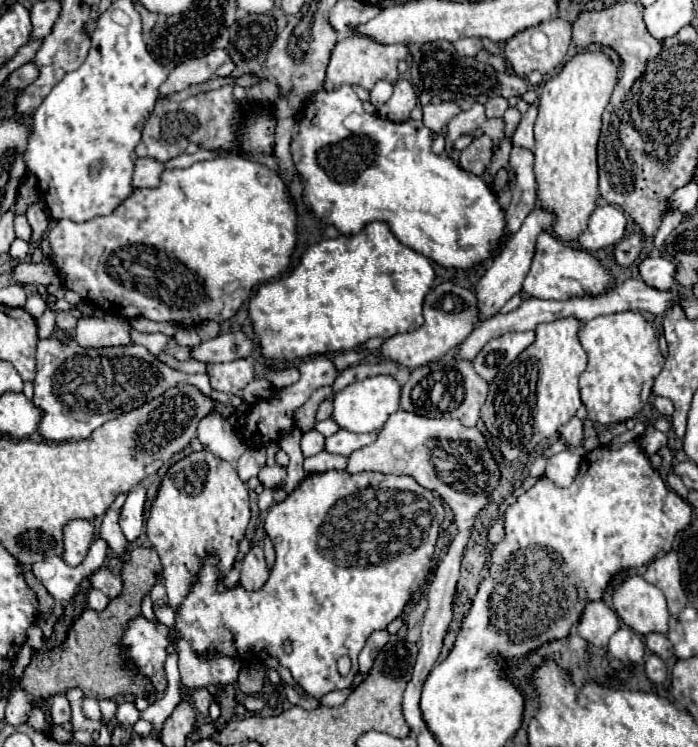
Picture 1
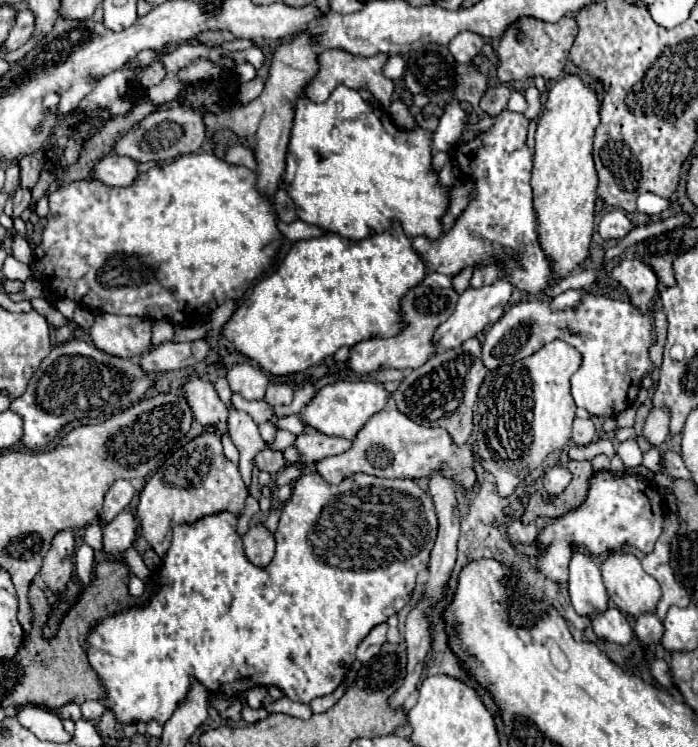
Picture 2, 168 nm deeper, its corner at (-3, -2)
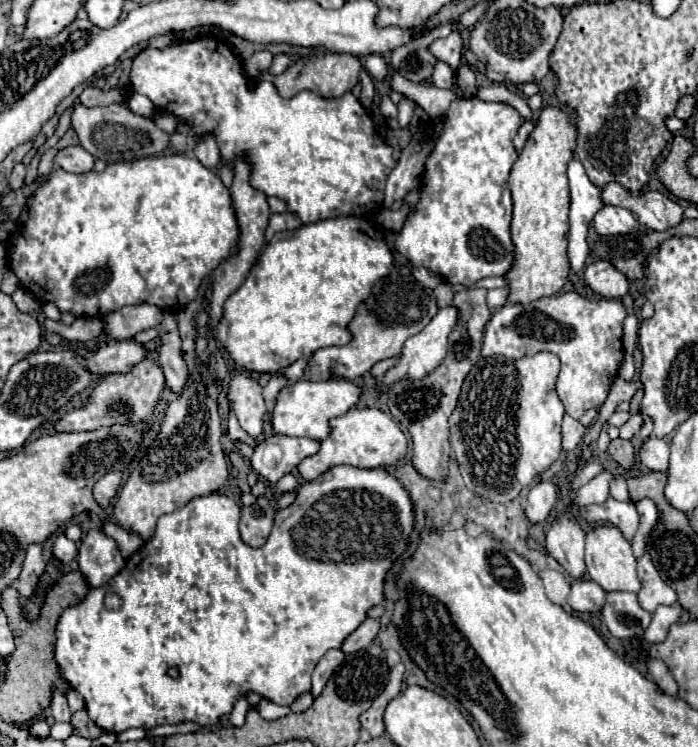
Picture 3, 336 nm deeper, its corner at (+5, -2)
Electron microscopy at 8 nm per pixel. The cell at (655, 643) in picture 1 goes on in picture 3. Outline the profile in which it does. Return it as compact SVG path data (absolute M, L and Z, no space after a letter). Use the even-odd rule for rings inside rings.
M607 592L601 616L609 632L617 638L643 636L651 620L651 614L639 606L637 594L633 592Z

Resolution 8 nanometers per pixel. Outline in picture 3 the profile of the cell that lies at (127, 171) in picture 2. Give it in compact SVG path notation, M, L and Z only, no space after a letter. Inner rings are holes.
M69 146L69 148L59 150L53 162L57 166L61 166L65 172L81 174L81 172L89 172L93 168L95 158L89 152L85 152L81 146Z

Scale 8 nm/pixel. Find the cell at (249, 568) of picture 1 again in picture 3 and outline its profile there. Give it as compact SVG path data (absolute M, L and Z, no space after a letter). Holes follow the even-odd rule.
M259 496L251 506L241 508L241 540L253 548L259 548L265 544L275 518L275 506L267 496Z

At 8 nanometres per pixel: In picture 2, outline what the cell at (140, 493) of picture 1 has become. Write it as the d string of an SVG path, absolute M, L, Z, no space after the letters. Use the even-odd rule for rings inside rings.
M125 508L111 524L103 528L103 550L115 558L121 558L121 552L135 542L137 522L129 508Z

